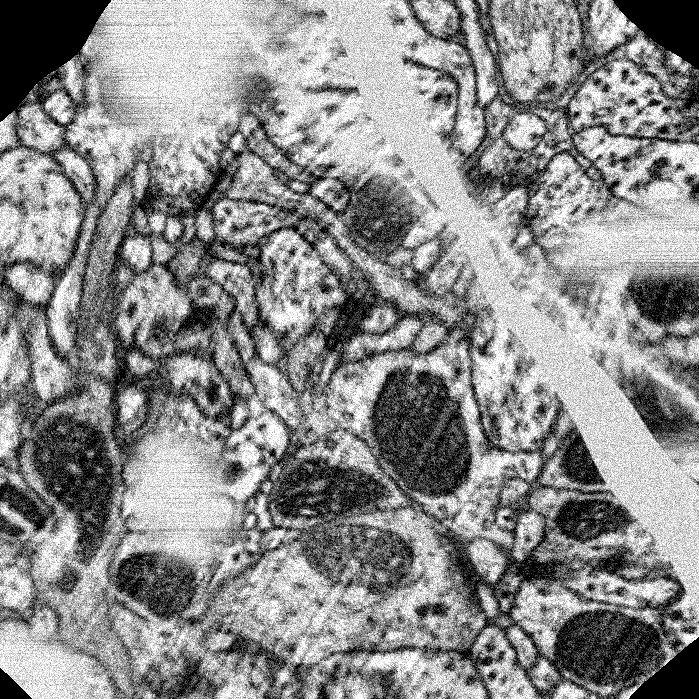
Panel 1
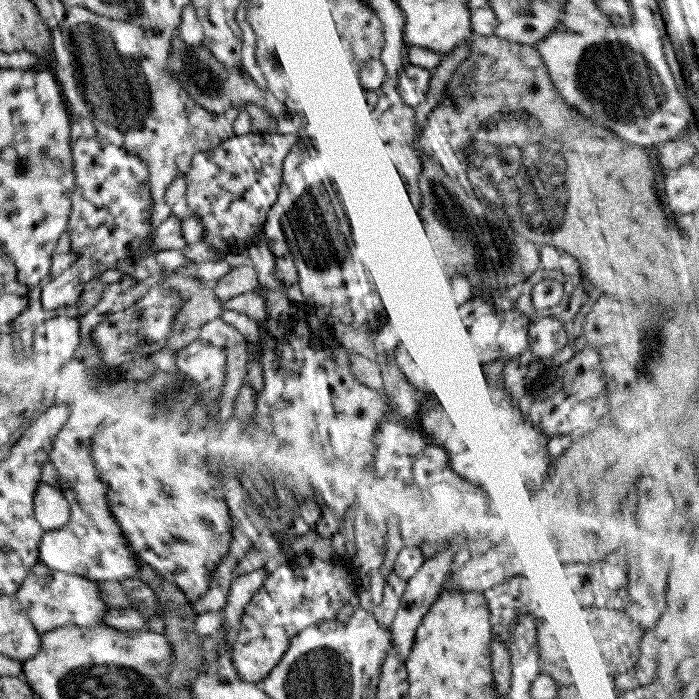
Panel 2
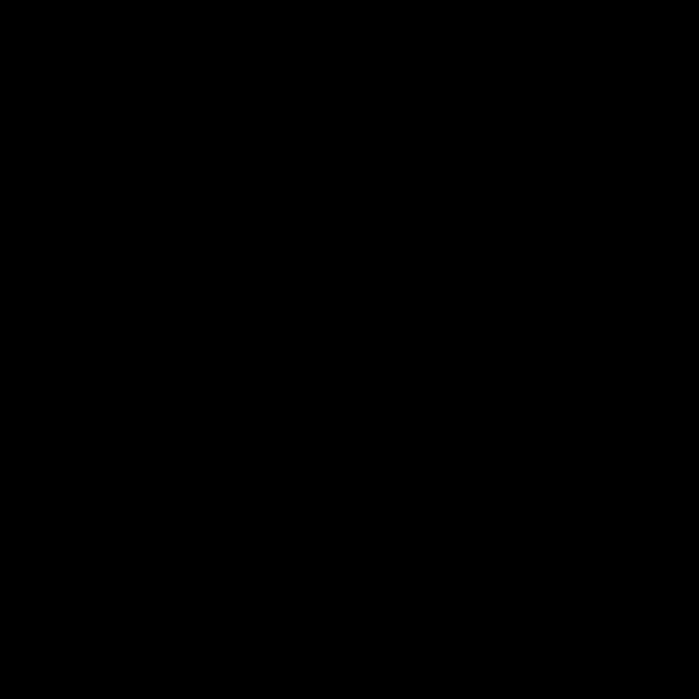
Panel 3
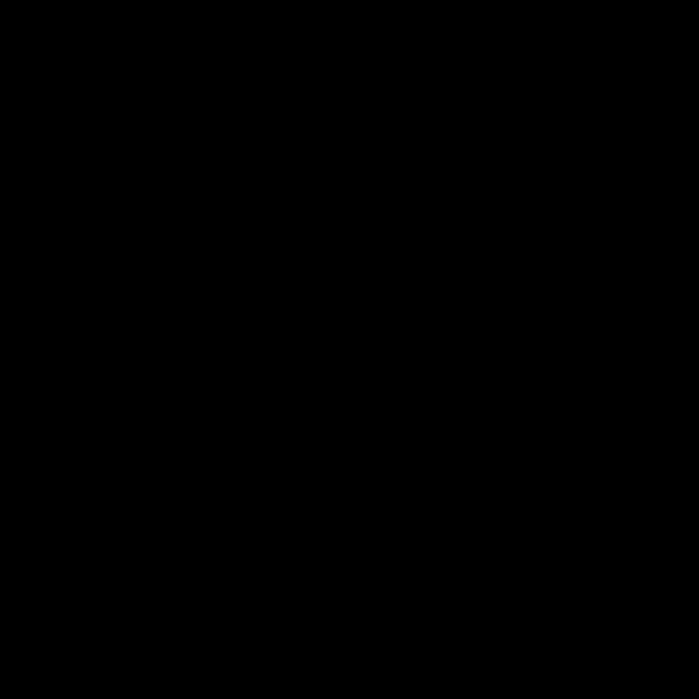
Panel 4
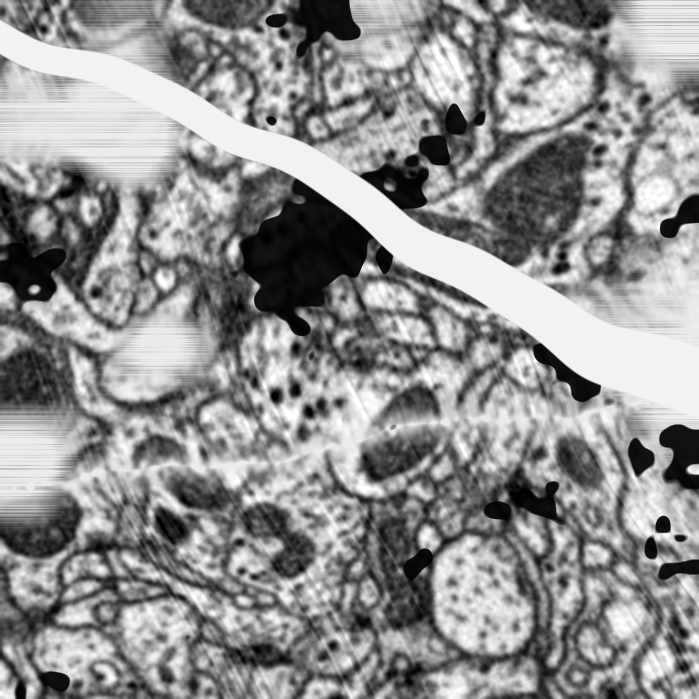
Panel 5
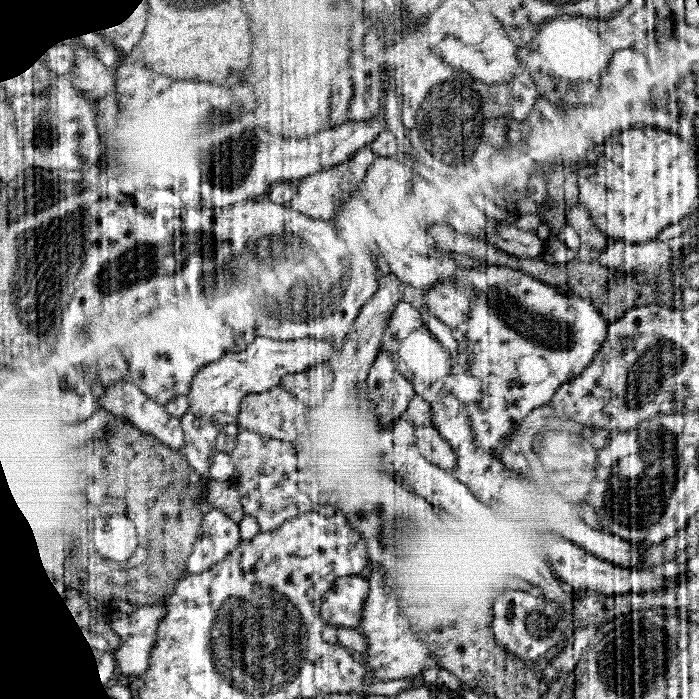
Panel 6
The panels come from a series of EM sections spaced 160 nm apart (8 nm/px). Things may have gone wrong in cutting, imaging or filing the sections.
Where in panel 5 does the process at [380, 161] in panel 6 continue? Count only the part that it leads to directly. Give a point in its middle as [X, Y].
[525, 366]

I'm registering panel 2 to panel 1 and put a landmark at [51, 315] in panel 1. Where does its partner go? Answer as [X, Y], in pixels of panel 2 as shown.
[497, 605]

